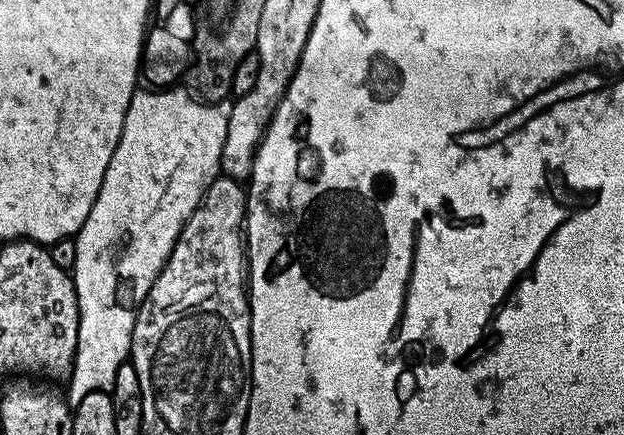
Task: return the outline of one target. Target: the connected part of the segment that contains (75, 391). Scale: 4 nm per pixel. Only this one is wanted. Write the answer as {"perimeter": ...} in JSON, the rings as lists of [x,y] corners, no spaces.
{"perimeter":[[[179,85],[146,90],[136,90],[129,101],[121,141],[117,141],[117,149],[113,149],[113,161],[109,161],[109,169],[105,169],[97,201],[93,201],[93,209],[89,209],[89,217],[85,217],[85,225],[81,225],[73,237],[73,278],[79,306],[79,328],[75,364],[71,367],[65,390],[65,398],[71,405],[94,391],[110,392],[117,369],[128,362],[131,354],[136,310],[163,272],[181,229],[199,208],[203,194],[221,175],[219,162],[221,149],[225,149],[225,133],[229,130],[231,103],[208,103]]]}

